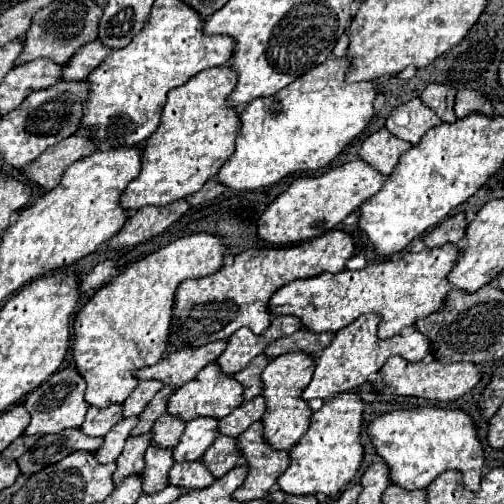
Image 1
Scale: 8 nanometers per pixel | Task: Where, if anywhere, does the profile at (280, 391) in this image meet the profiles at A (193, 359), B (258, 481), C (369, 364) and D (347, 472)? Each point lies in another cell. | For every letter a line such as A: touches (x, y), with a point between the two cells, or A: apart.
A: apart
B: touches (266, 440)
C: touches (308, 382)
D: touches (303, 433)

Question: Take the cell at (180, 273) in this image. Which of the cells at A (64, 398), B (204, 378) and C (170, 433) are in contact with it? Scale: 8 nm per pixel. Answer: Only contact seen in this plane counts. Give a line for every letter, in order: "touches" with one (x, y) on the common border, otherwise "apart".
A: touches (85, 386)
B: apart
C: apart

